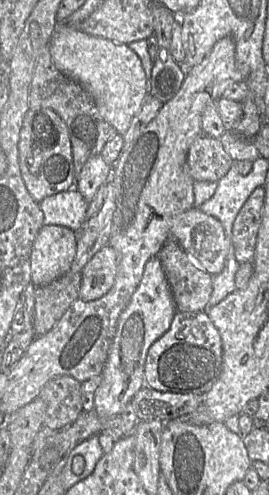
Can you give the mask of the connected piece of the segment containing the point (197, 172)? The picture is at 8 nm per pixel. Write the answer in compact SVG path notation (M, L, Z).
M205 134L194 139L187 154L188 171L194 181L218 182L233 162L220 139Z

